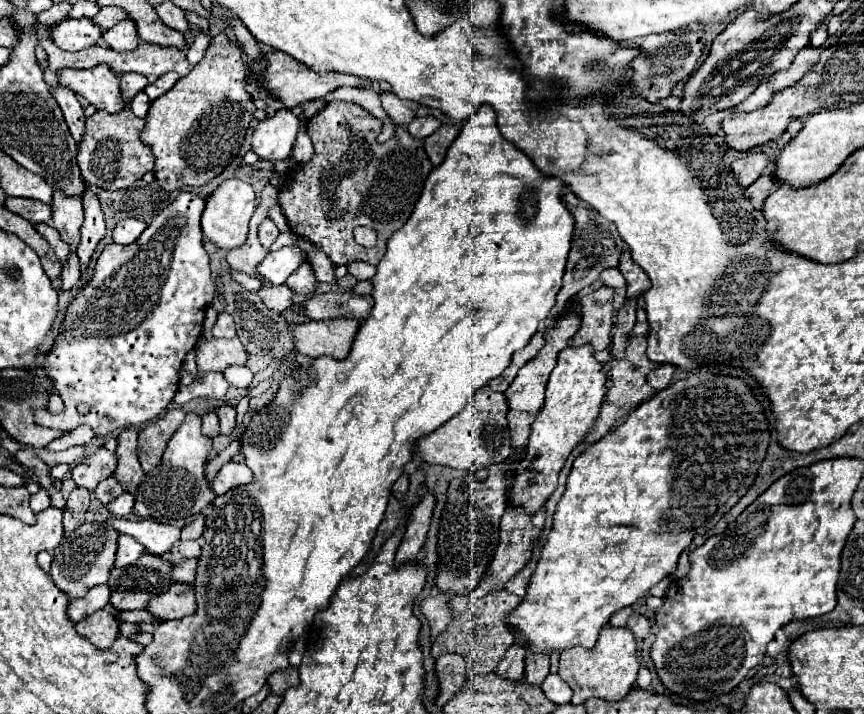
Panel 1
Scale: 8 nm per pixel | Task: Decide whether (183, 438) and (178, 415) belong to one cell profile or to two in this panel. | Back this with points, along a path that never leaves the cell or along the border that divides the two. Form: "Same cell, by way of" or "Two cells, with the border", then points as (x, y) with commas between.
Two cells, with the border (145, 474), (151, 473), (160, 464), (168, 441), (170, 441), (172, 435), (176, 433), (178, 427), (185, 421), (187, 414)

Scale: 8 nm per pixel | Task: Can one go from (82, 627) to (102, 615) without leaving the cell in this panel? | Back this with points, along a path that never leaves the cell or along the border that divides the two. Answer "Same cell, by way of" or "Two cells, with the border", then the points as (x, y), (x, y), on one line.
Same cell, by way of (91, 621)

